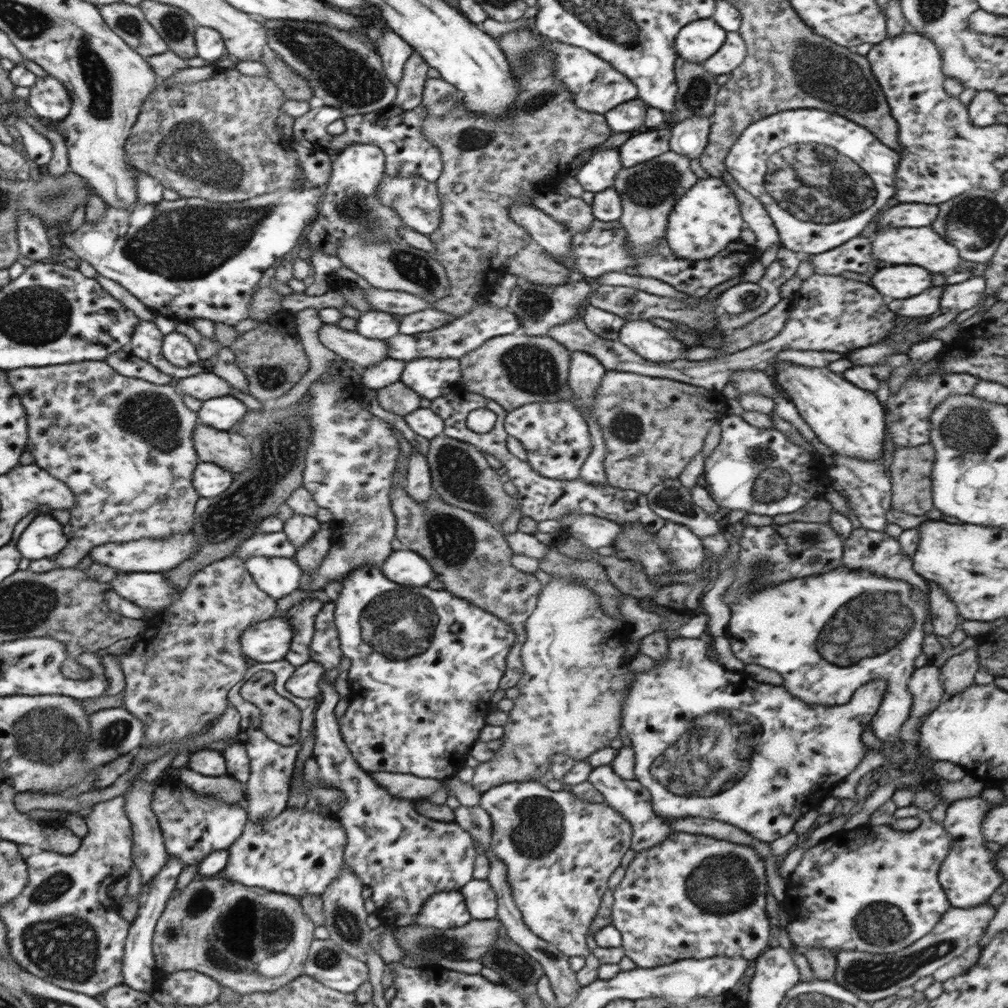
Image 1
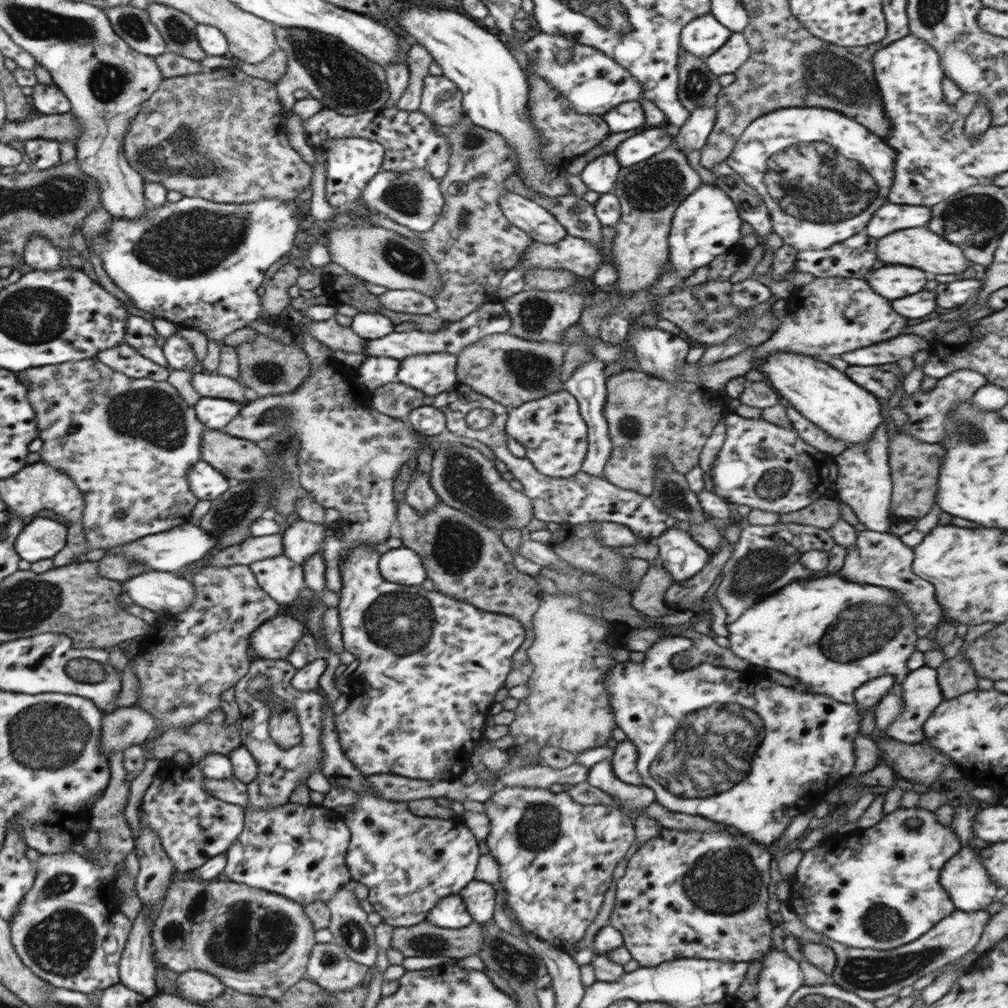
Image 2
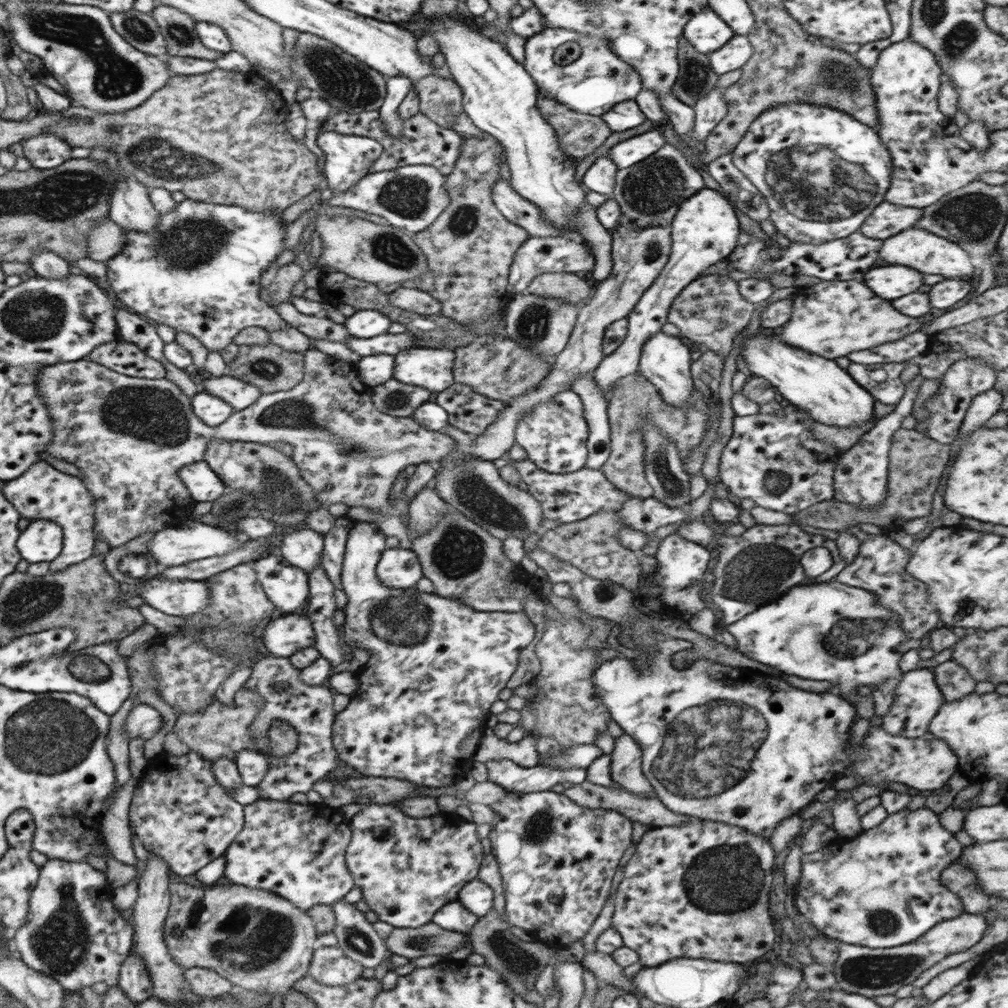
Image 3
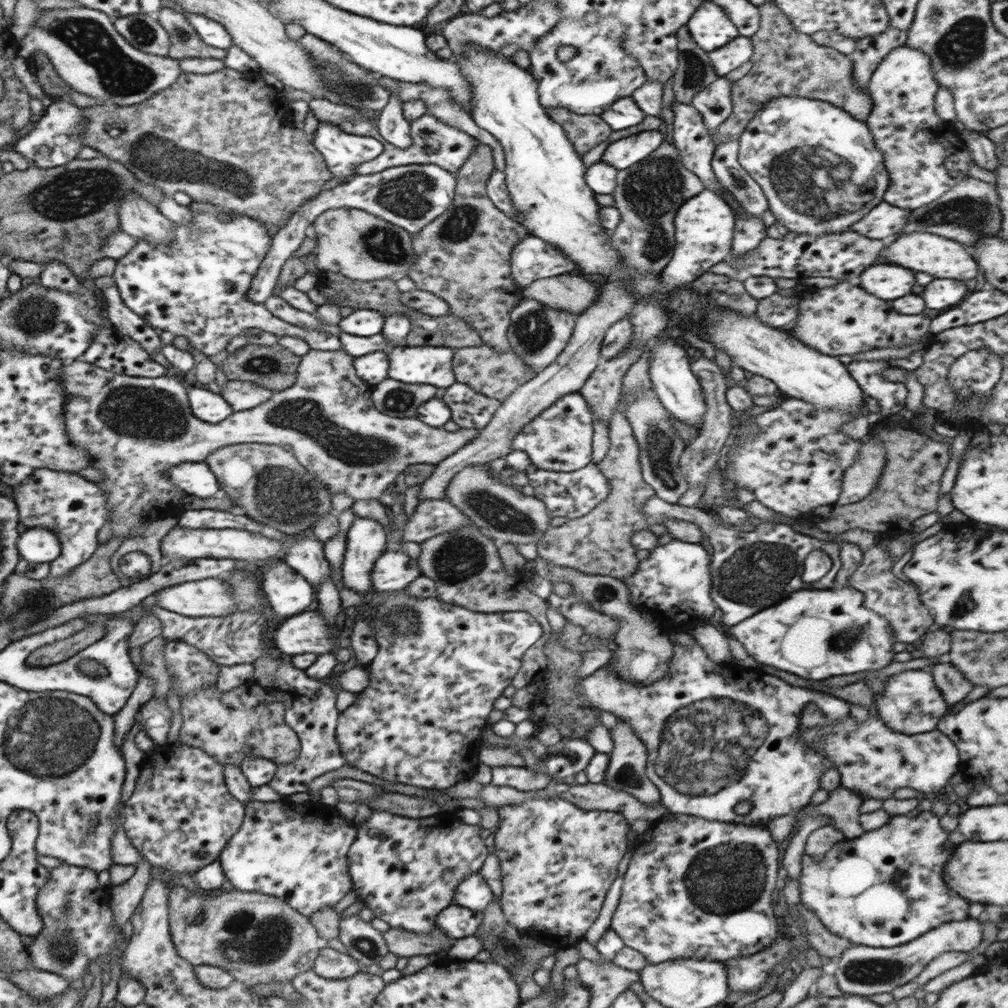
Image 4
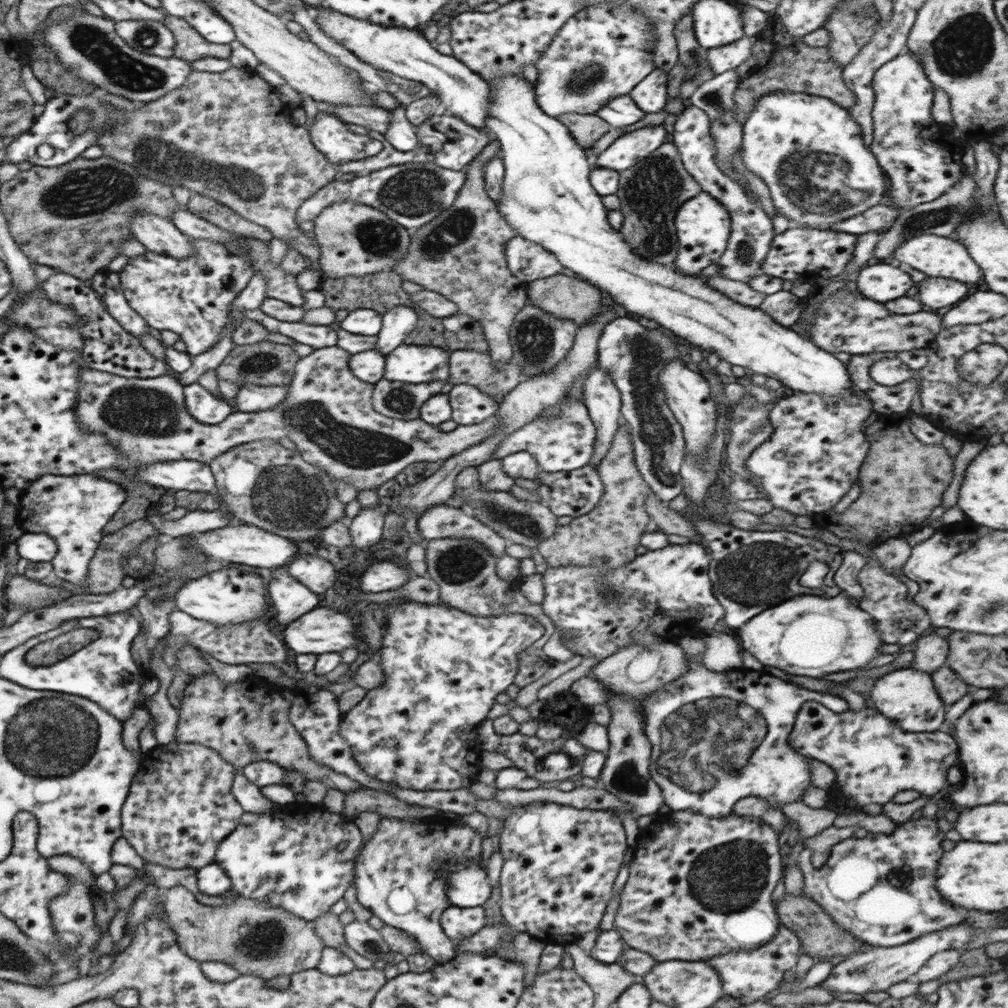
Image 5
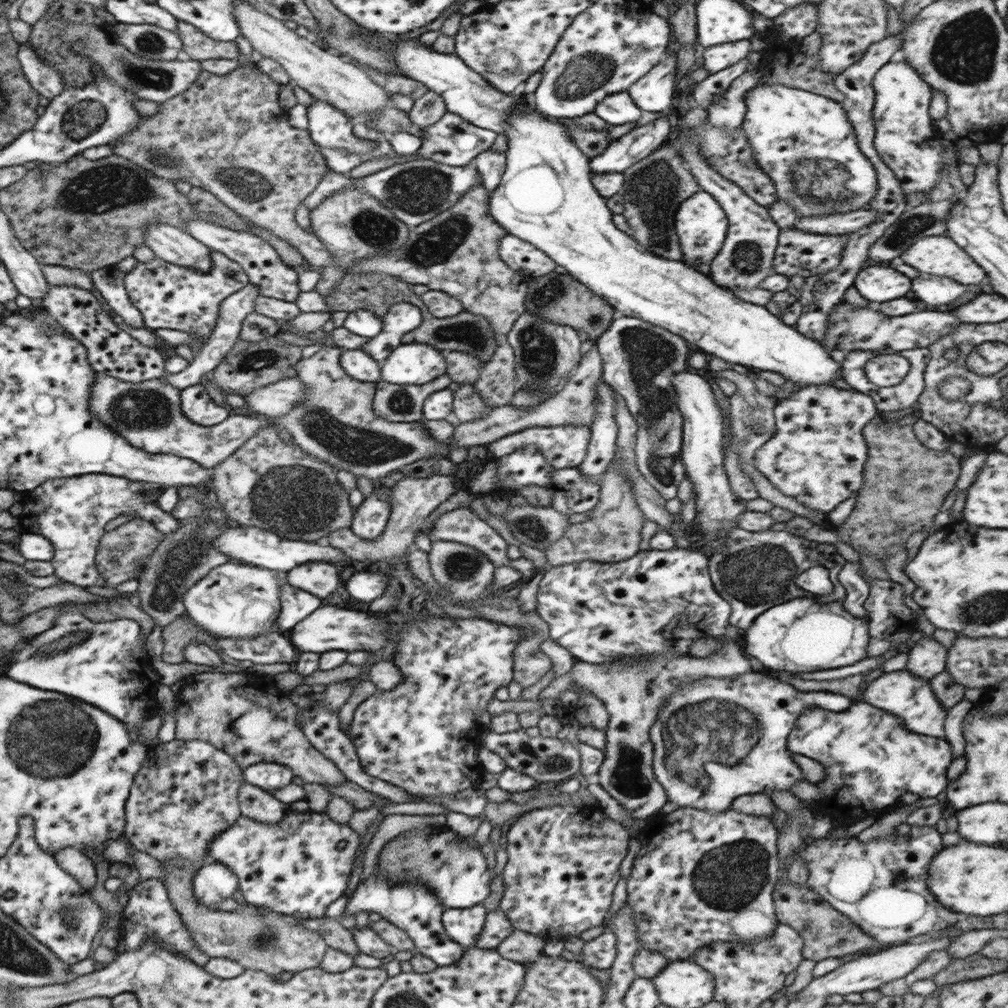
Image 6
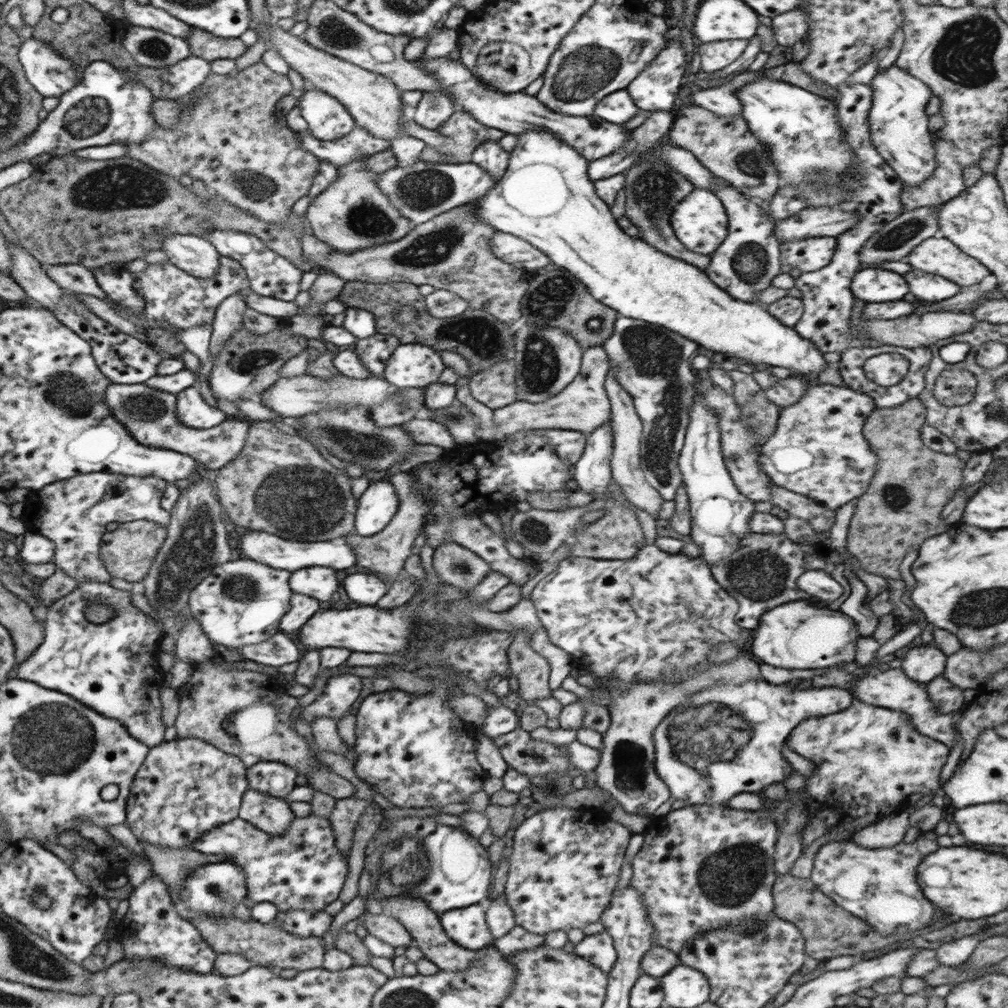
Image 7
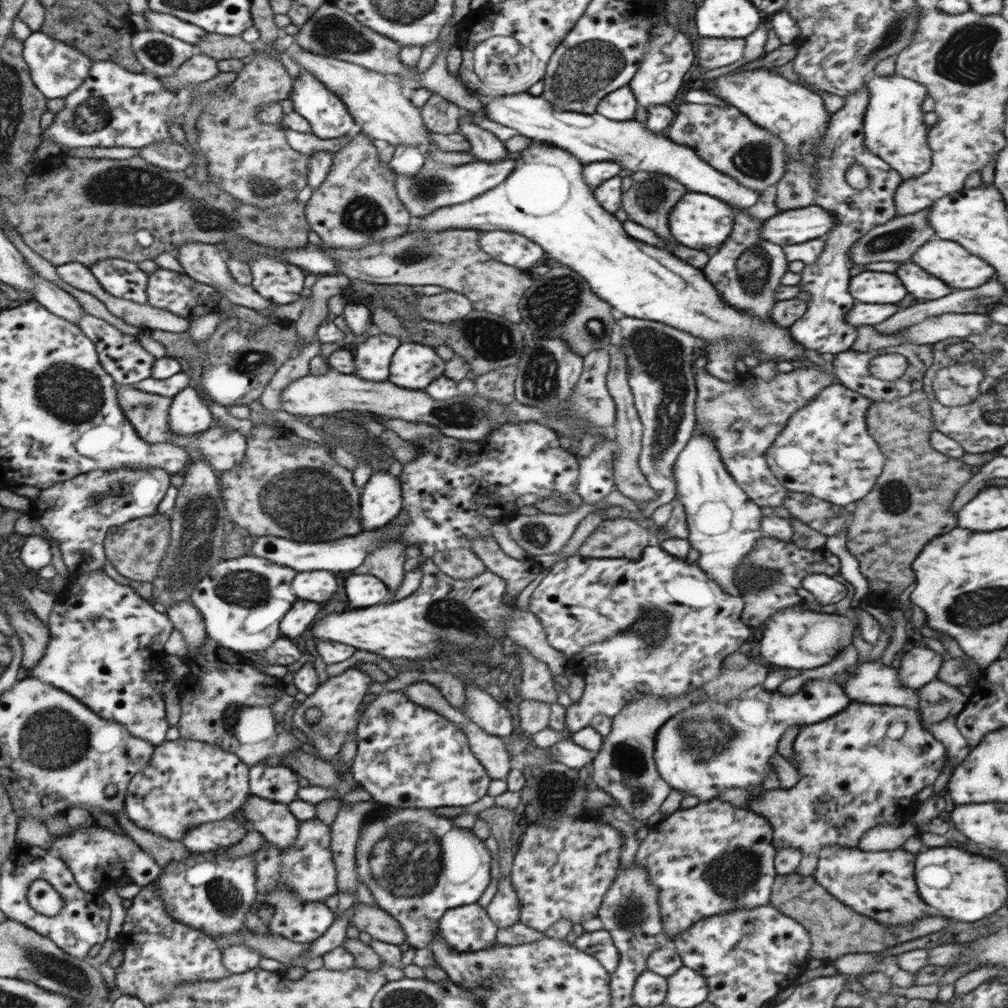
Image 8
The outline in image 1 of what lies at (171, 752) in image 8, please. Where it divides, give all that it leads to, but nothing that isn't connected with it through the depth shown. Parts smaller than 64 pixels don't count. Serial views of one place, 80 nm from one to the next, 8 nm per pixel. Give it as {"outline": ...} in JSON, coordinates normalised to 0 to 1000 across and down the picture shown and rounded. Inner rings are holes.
{"outline":[[[168,770],[155,776],[150,801],[167,849],[177,851],[182,860],[198,857],[210,845],[228,842],[240,828],[246,812],[240,801],[198,789],[178,772]]]}

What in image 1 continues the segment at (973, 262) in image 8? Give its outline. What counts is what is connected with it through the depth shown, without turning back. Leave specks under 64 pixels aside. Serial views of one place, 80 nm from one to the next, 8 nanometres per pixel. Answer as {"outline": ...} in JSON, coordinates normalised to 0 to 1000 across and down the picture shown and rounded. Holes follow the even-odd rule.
{"outline":[[[915,224],[915,226],[885,226],[875,227],[875,230],[867,232],[869,238],[865,239],[865,252],[877,260],[883,262],[911,262],[917,264],[923,270],[940,270],[950,264],[953,254],[951,248],[940,242],[925,224]]]}

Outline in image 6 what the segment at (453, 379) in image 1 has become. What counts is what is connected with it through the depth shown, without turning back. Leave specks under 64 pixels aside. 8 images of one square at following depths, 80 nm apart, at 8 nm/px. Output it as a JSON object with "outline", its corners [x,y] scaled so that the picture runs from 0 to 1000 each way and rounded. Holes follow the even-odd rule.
{"outline":[[[398,341],[378,363],[377,375],[387,381],[424,381],[443,371],[441,351],[423,341]]]}

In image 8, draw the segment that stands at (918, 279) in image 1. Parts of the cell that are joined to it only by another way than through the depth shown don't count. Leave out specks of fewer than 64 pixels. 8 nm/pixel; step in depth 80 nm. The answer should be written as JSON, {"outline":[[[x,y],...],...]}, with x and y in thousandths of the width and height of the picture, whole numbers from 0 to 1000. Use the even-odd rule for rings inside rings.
{"outline":[[[853,270],[843,277],[843,292],[849,300],[859,302],[889,302],[899,294],[899,286],[895,284],[889,272],[881,270]]]}

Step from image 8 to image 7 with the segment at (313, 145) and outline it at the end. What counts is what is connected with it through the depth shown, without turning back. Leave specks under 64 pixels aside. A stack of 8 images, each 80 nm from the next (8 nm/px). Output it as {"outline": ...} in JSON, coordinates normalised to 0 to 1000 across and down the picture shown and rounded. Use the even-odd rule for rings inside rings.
{"outline":[[[355,125],[347,134],[333,140],[317,140],[306,131],[301,131],[296,133],[296,141],[316,159],[324,159],[334,166],[341,165],[360,153],[370,154],[387,147],[387,141],[371,137]]]}

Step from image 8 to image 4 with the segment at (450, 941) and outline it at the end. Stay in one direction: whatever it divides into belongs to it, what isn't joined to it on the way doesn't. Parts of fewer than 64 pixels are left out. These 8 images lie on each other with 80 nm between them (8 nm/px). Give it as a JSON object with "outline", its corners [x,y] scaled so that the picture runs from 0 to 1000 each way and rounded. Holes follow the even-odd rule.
{"outline":[[[448,897],[433,908],[432,916],[445,930],[457,932],[470,928],[478,912],[479,904]]]}

